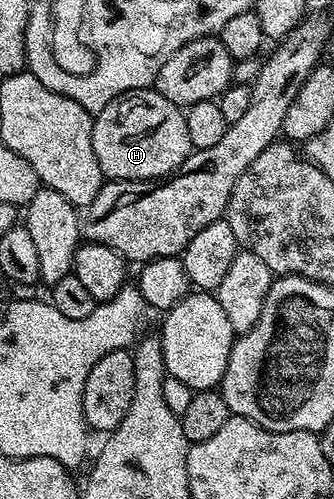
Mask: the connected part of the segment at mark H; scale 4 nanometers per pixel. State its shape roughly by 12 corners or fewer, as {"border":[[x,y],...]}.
{"border":[[153,87],[94,114],[104,178],[158,181],[192,151],[186,112]]}

